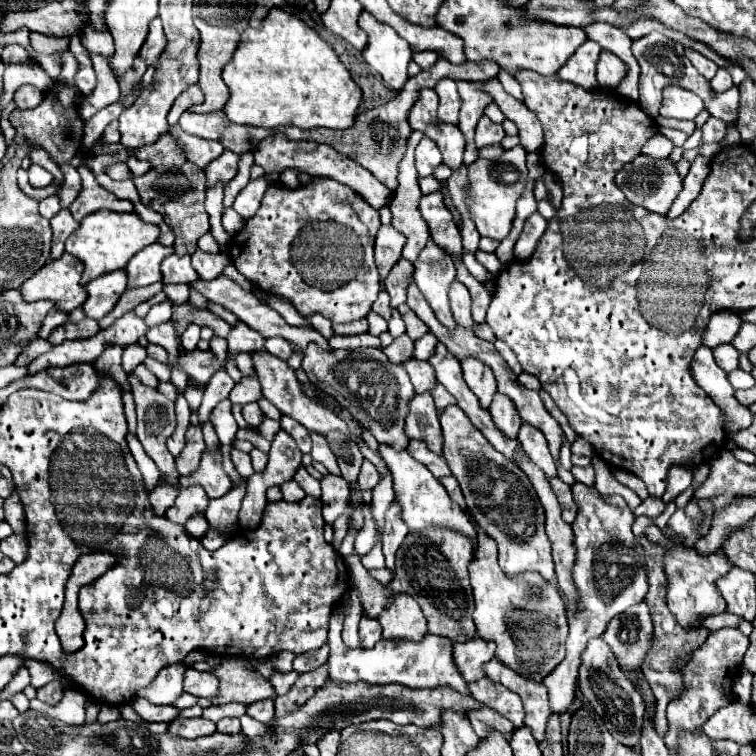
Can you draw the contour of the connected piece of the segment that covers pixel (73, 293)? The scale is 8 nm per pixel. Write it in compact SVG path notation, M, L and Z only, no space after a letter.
M63 254L39 268L19 292L25 302L51 300L61 312L71 312L85 302L85 290L79 284L81 274L81 262L75 256Z

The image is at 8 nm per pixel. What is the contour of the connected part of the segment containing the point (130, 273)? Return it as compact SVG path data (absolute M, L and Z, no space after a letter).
M157 242L143 248L141 252L137 252L125 266L127 288L139 288L139 286L149 286L153 282L161 282L159 264L171 252L173 252L173 248L163 248Z

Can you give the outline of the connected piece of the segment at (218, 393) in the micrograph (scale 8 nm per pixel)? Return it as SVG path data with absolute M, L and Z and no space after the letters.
M217 372L217 374L209 380L207 390L205 390L205 396L203 396L203 402L201 402L201 406L199 406L199 422L201 422L201 424L209 418L211 410L213 410L221 400L225 400L225 398L229 396L229 392L231 392L233 386L235 386L235 382L231 380L231 376L229 376L227 372Z

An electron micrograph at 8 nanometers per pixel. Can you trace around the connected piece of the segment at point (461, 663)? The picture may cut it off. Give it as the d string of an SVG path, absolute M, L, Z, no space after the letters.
M471 638L465 642L455 642L455 664L467 682L475 682L485 676L483 664L495 656L495 646L483 638Z

